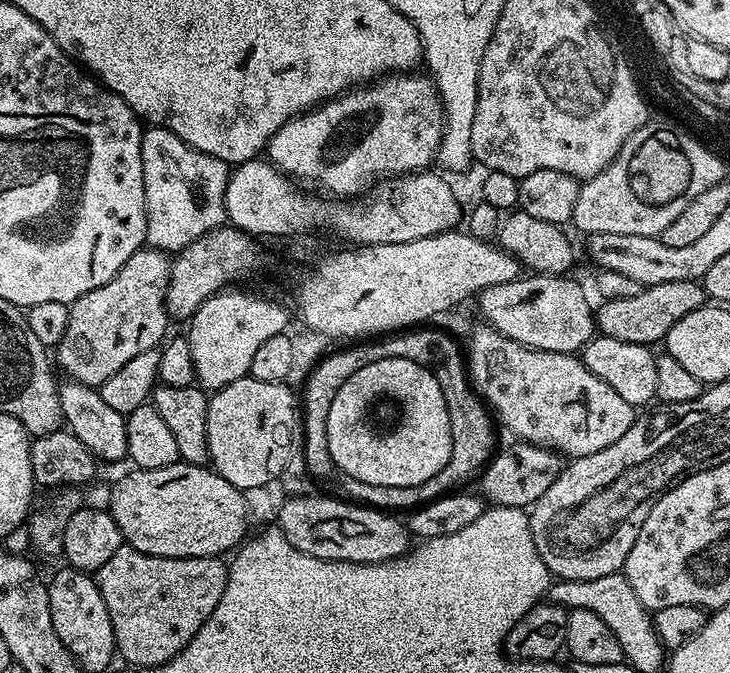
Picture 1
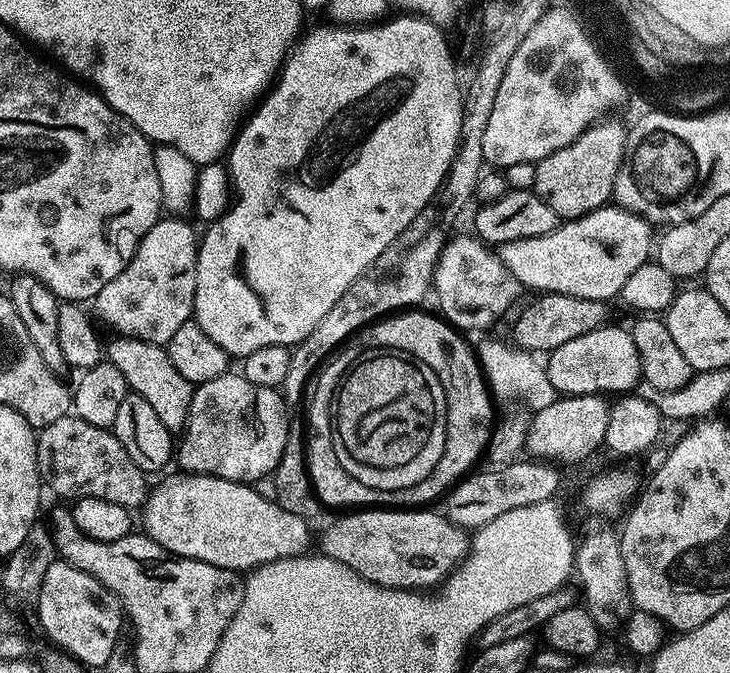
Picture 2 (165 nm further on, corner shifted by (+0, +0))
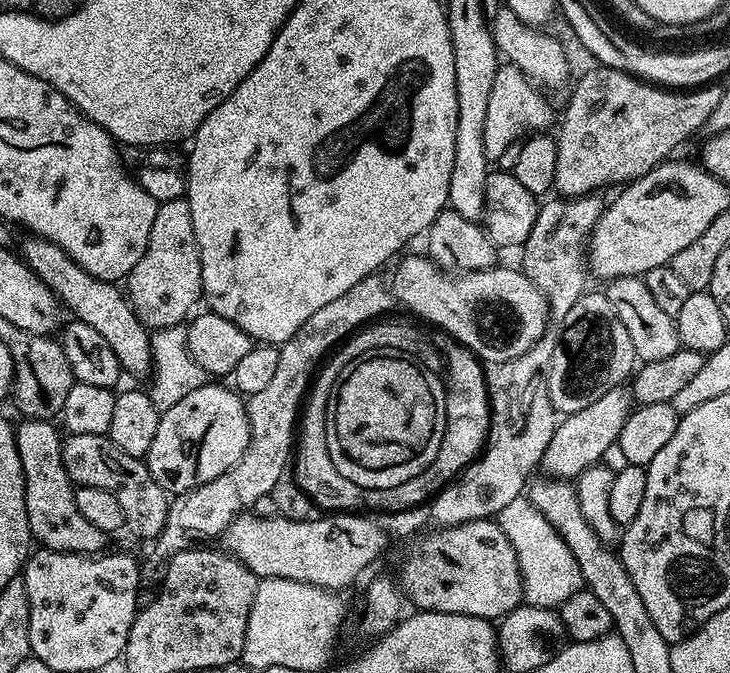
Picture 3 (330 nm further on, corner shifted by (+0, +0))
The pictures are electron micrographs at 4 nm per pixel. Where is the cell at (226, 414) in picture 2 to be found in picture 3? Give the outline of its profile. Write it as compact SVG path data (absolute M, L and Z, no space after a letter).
M206 382L198 386L198 390L190 390L190 394L186 394L186 398L179 402L174 402L174 406L161 411L158 431L154 434L154 442L150 442L146 463L154 482L158 482L164 492L186 493L200 484L208 483L230 471L246 453L250 442L250 422L245 401L239 392L231 387L223 388L220 384L223 383Z

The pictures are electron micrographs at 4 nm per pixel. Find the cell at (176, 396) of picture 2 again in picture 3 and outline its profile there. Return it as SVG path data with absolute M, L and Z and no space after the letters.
M25 235L24 245L18 248L26 263L40 276L40 280L46 282L49 289L55 292L61 305L75 319L86 322L86 326L94 326L110 350L118 358L121 369L132 376L147 377L152 371L152 337L149 329L136 317L136 312L128 303L127 295L120 292L111 280L94 278L94 274L88 274L86 270L62 250L54 242L44 240L40 236Z

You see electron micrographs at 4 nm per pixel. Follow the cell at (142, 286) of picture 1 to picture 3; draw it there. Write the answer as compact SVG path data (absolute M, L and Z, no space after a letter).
M187 199L159 205L154 214L154 226L150 226L150 238L144 256L138 258L134 270L126 277L126 295L128 303L136 312L136 317L149 329L169 328L175 324L183 325L189 319L192 307L201 303L204 287L202 286L202 266L198 242L194 238L194 218L190 214Z

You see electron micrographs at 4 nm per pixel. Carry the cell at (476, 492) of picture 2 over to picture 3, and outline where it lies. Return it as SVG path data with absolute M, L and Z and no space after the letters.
M618 387L602 394L598 402L590 402L590 406L582 410L567 413L557 423L554 438L550 438L550 446L546 446L544 451L540 463L543 475L554 480L572 482L588 467L601 463L605 451L619 441L622 426L633 411L634 404L629 393L623 387Z

